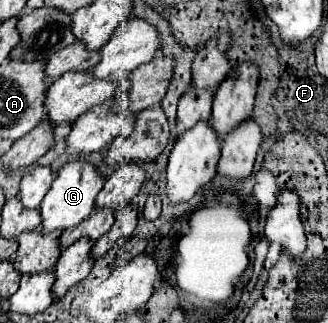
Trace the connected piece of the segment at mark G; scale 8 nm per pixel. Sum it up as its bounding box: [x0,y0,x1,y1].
[40,158,104,232]

